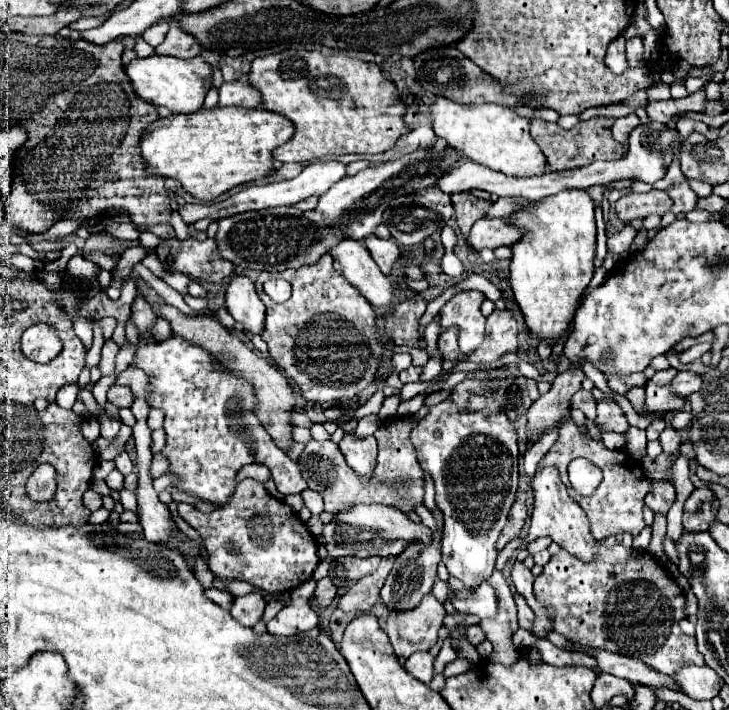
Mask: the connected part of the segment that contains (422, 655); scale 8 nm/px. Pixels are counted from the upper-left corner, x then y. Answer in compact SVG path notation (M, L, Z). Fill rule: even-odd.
M419 651L413 653L407 661L405 661L405 671L411 673L415 679L419 679L421 683L429 683L433 679L433 655L427 651Z

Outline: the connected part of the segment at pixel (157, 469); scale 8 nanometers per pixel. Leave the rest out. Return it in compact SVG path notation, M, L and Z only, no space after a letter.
M157 453L155 455L155 459L153 459L153 465L151 465L151 479L157 479L157 477L161 477L165 471L167 471L167 459L163 459L161 457L161 453Z

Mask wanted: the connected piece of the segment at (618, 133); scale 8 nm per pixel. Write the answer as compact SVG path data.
M631 113L631 115L627 115L627 117L621 117L621 119L615 119L615 123L613 123L613 137L615 137L615 141L621 143L621 145L625 145L625 143L629 141L629 133L631 133L639 123L641 123L641 121L639 121L639 117L637 117L635 113Z

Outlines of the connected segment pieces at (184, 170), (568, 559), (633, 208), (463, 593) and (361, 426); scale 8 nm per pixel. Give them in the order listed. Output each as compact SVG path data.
M215 107L215 109L199 109L189 115L171 115L171 123L163 121L163 127L151 127L143 133L141 139L141 151L143 159L147 161L147 171L163 177L173 177L183 183L183 189L191 193L193 197L201 201L213 201L221 193L249 183L263 179L271 173L275 173L275 167L271 163L273 151L287 143L295 133L295 125L279 115L271 113L267 109L245 107Z
M599 543L597 559L593 563L581 563L577 557L561 549L559 553L551 555L543 573L535 579L535 597L541 603L551 605L555 609L553 631L565 635L571 643L635 657L647 663L649 667L653 667L655 671L667 673L667 675L675 675L679 667L705 663L703 655L699 655L697 651L695 637L685 635L679 627L679 621L687 617L683 611L683 605L685 605L683 591L667 575L665 567L659 565L659 561L651 557L647 551L625 549L619 543L617 547L607 549Z
M649 191L649 193L629 193L615 203L617 219L623 225L629 225L635 219L645 219L649 215L663 217L673 205L673 199L665 191Z
M449 577L449 587L453 589L451 603L459 613L471 613L481 619L497 615L495 589L487 581L483 581L475 591L467 591L463 583L459 583L455 577Z
M365 415L365 417L357 423L355 435L357 435L357 437L367 437L367 435L373 435L373 433L379 429L379 425L381 425L379 415Z

